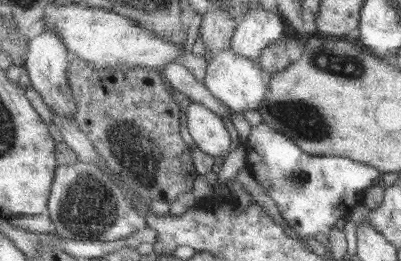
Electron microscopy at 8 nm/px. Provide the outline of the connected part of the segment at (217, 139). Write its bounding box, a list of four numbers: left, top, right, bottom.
[186,102,232,156]

